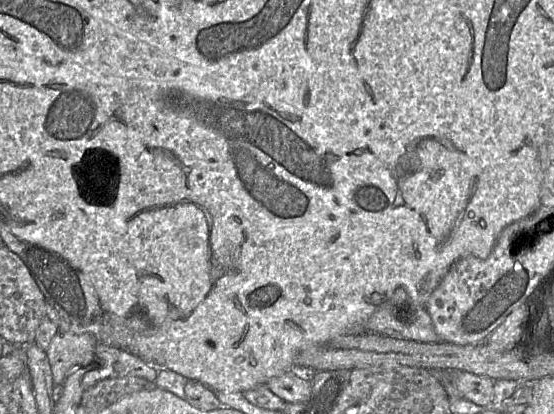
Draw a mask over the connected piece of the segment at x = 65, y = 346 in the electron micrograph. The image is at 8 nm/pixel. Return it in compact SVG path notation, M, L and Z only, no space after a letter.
M60 332L53 337L47 348L47 356L55 387L60 389L65 378L79 368L91 366L95 359L97 338L91 333Z

